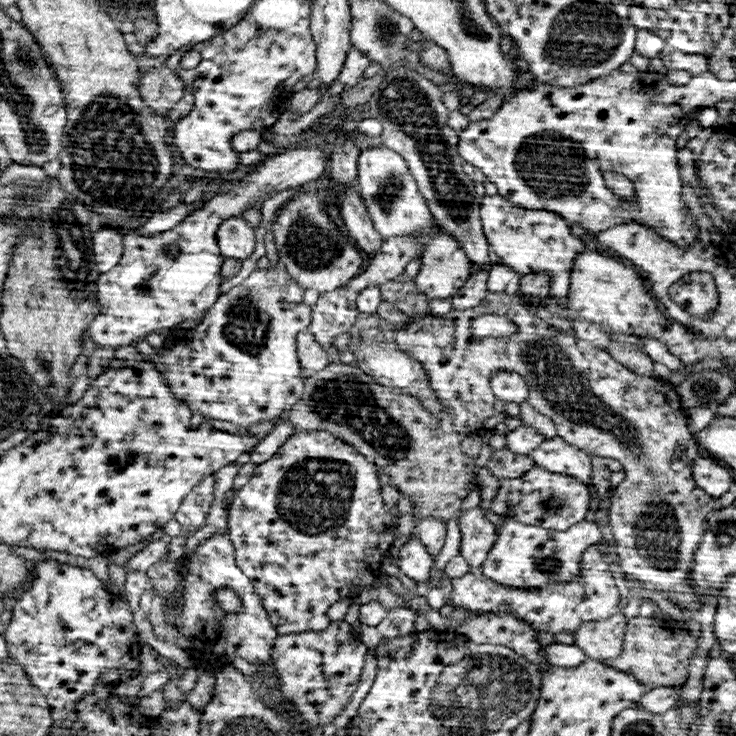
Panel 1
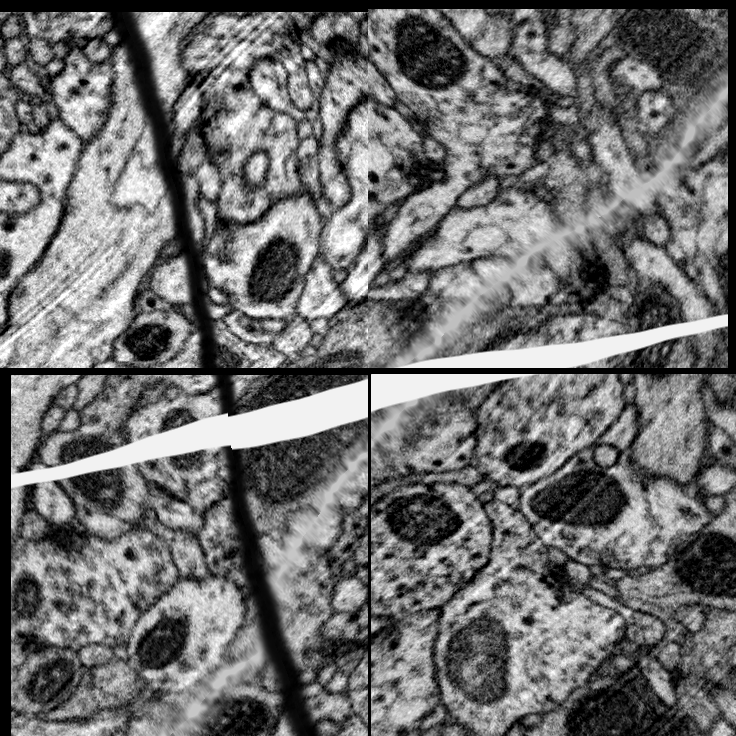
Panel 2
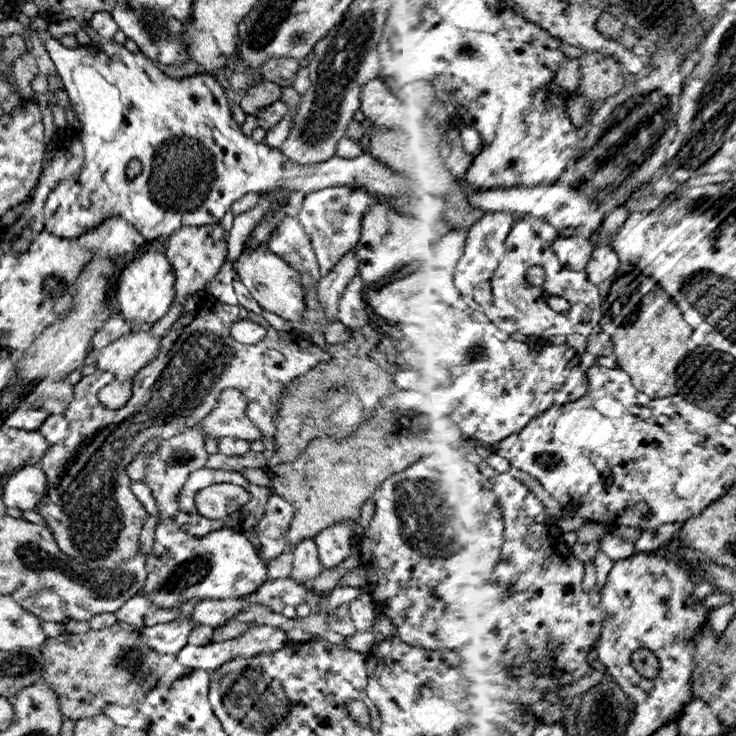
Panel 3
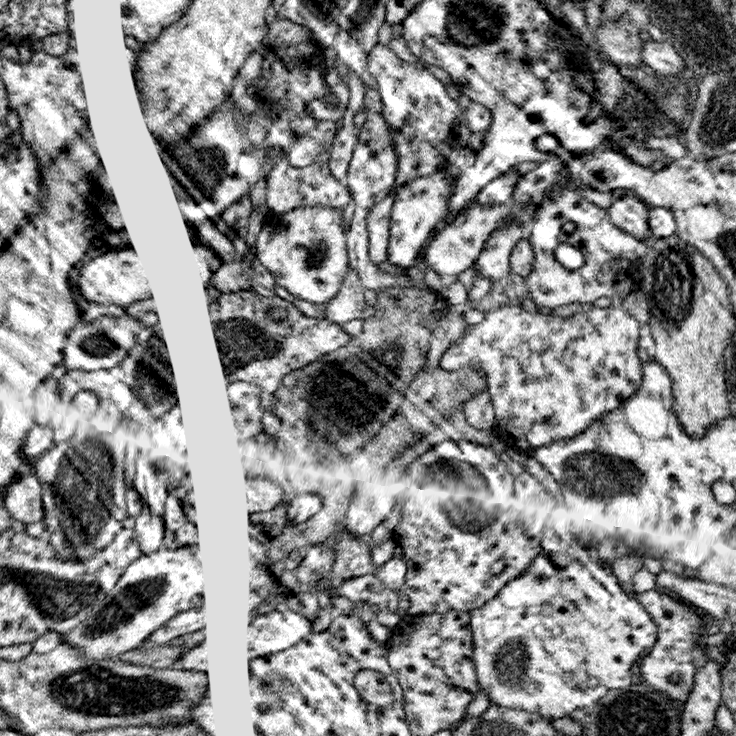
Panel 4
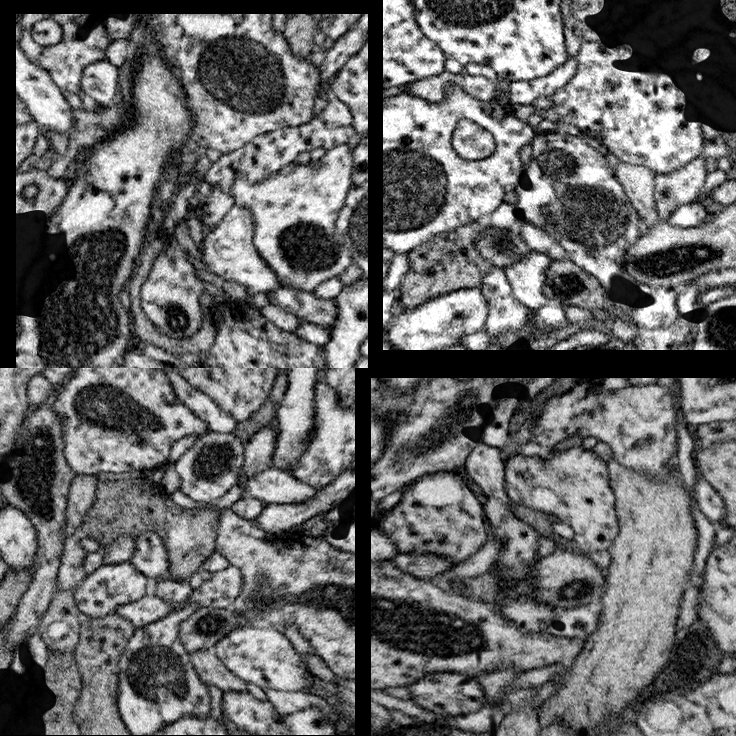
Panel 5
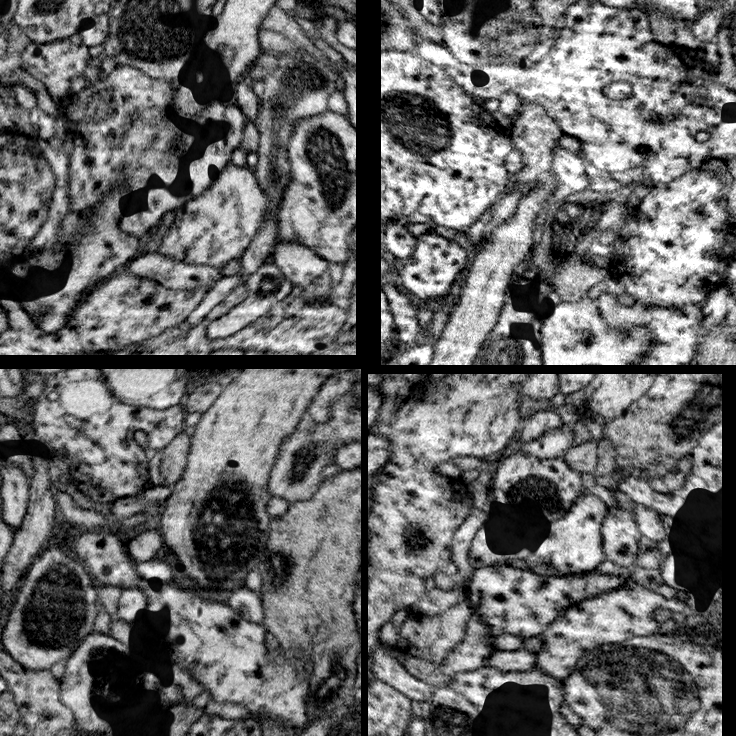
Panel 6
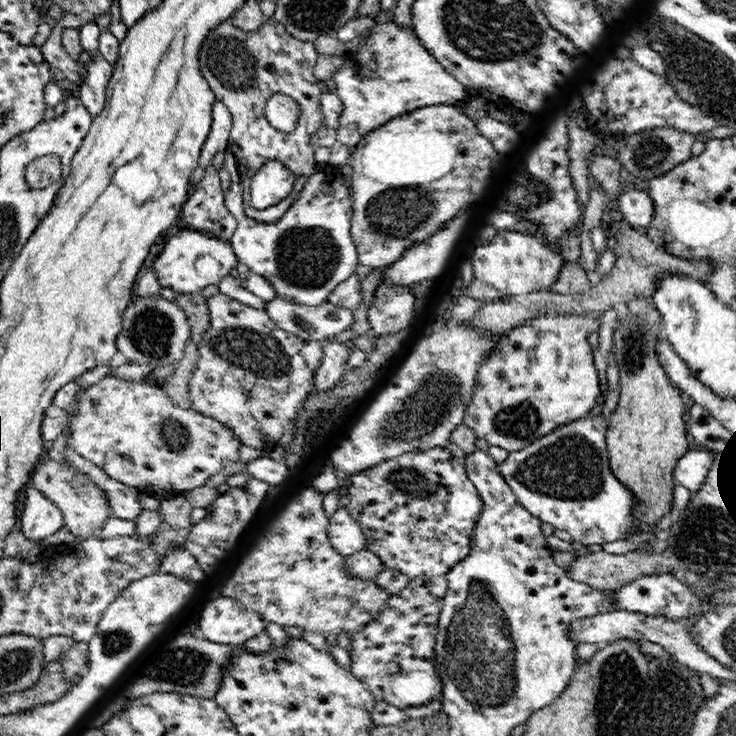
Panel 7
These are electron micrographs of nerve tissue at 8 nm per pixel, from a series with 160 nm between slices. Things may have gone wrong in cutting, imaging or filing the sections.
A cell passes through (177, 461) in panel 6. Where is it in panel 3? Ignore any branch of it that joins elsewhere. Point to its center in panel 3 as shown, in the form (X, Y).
(602, 80)

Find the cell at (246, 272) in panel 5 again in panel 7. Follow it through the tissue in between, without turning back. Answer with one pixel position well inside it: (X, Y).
(189, 261)

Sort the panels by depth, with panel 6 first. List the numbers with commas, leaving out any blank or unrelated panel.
6, 1, 3, 4, 2, 7, 5

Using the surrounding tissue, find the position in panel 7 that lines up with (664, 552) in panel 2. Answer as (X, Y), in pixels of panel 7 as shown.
(660, 530)

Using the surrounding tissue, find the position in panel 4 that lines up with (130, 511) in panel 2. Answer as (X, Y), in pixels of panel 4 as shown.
(103, 513)

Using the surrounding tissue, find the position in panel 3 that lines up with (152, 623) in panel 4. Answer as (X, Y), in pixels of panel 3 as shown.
(183, 611)

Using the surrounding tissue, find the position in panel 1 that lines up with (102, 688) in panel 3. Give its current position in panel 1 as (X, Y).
(658, 684)

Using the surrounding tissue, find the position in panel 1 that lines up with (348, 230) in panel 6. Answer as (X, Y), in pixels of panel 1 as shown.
(385, 256)

